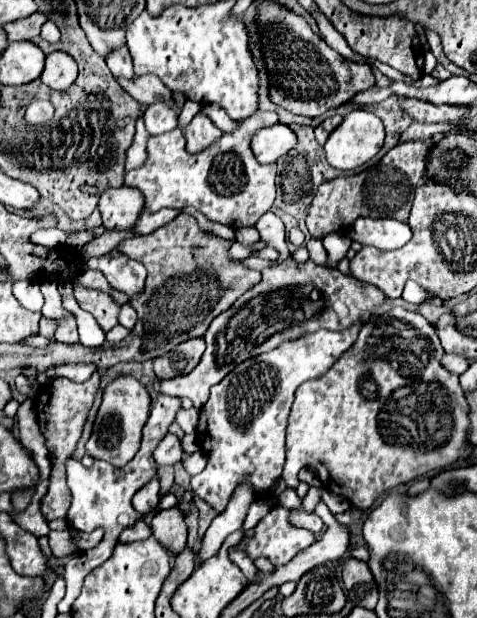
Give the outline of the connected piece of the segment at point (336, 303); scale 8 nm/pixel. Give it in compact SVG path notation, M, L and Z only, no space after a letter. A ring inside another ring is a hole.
M290 257L270 269L262 269L262 281L248 289L226 313L220 313L220 317L210 323L204 335L206 351L198 367L188 375L162 381L162 393L190 397L194 407L200 409L206 403L210 387L220 383L238 363L272 351L282 341L290 341L302 333L314 333L318 329L342 331L354 325L360 315L362 321L368 321L370 311L384 301L382 293L372 285L362 285L358 279L346 277L336 269L326 269L312 261L298 263Z

